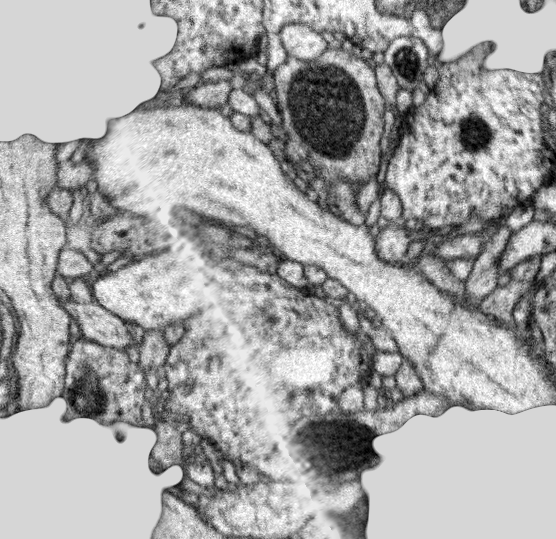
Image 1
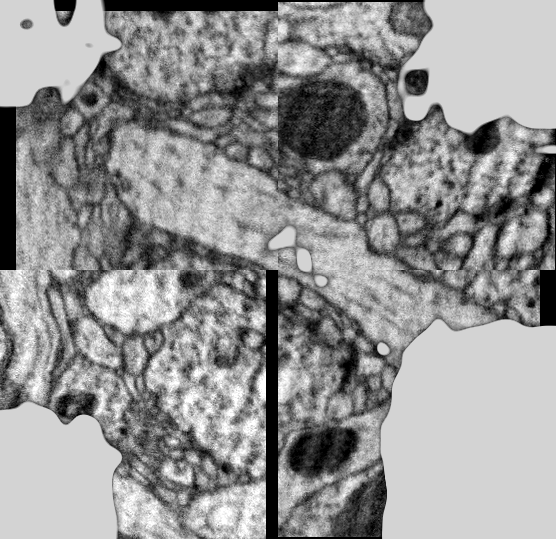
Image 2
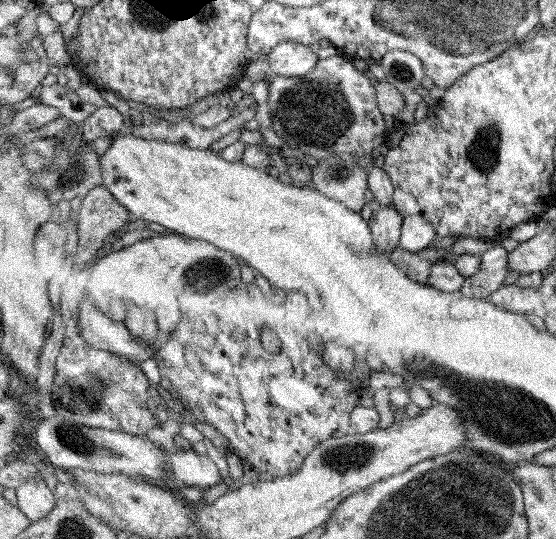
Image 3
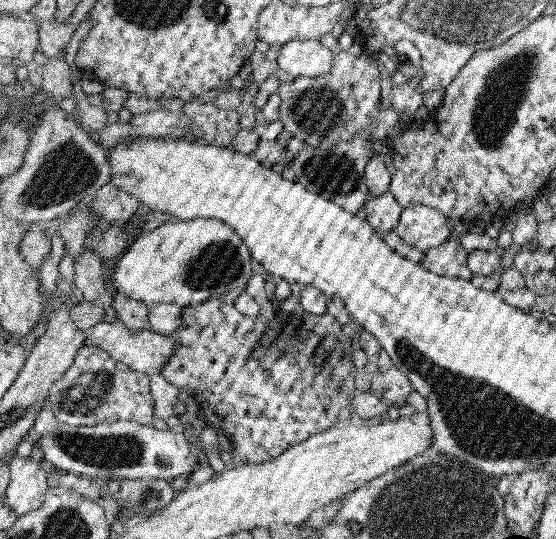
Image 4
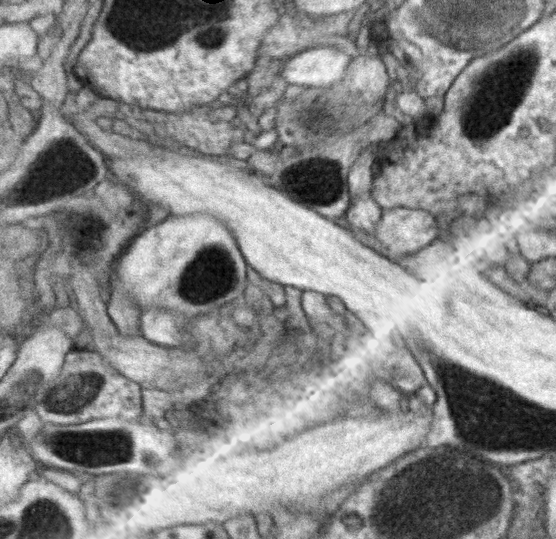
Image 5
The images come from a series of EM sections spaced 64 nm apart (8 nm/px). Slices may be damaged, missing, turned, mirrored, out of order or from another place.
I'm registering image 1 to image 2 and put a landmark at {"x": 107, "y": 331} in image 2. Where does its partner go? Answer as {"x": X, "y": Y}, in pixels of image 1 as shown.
{"x": 121, "y": 317}

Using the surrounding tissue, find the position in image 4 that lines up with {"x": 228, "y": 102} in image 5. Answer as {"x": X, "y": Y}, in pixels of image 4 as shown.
{"x": 235, "y": 85}

